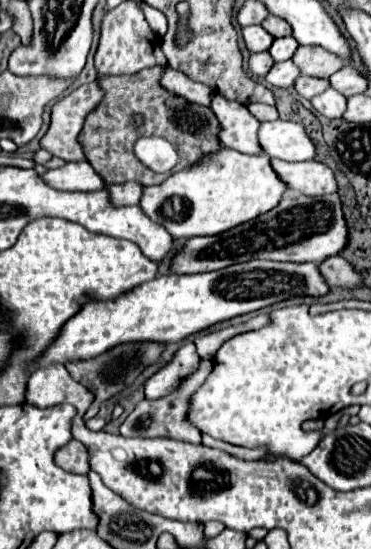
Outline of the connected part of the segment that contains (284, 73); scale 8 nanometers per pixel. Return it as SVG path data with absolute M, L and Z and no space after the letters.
M286 60L286 62L274 64L272 70L266 74L266 80L268 80L272 86L292 88L298 74L300 74L300 72L298 72L298 68L294 66L294 62L292 62L292 60Z

